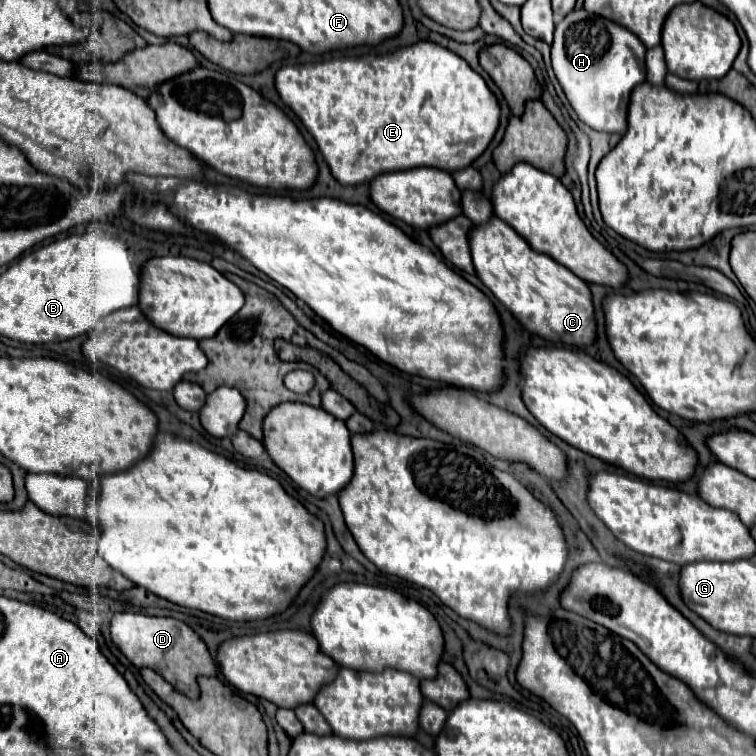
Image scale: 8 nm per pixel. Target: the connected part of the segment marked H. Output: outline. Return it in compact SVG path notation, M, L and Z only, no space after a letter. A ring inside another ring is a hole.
M572 10L566 18L562 18L554 30L554 42L552 42L552 70L570 102L574 112L578 114L578 120L590 126L596 132L606 134L624 134L626 132L626 112L628 112L628 100L630 92L646 80L644 72L644 54L646 48L624 26L602 18L588 14L586 10Z

